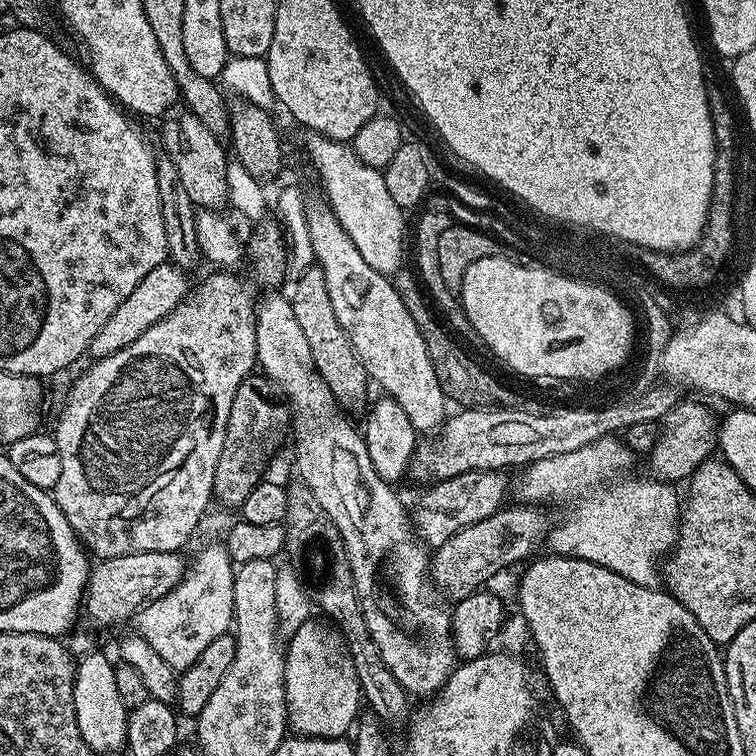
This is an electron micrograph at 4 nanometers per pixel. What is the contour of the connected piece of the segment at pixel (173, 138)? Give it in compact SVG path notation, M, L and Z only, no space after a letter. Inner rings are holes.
M173 110L163 117L160 140L164 143L163 155L178 166L178 178L182 182L190 202L200 210L220 210L229 203L226 170L230 163L229 153L224 153L221 137L206 130L193 112Z

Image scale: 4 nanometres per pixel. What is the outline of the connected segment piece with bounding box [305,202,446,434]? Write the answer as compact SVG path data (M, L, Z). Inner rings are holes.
M319 203L307 205L306 222L309 223L314 264L326 274L326 291L334 305L334 315L364 363L369 381L373 385L381 384L383 395L402 406L417 433L435 433L446 419L444 386L434 370L428 347L410 310L402 306L395 283L374 270L374 266L369 266L366 258L358 254L358 246L350 242L350 234L342 230L327 203Z

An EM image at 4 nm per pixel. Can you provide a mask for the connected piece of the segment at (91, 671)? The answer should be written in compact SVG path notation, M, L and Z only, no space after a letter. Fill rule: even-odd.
M92 652L76 665L76 681L74 682L74 714L78 718L78 730L82 730L82 738L86 746L90 746L93 754L100 752L116 752L128 743L129 708L118 698L118 685L114 683L114 664L100 652Z

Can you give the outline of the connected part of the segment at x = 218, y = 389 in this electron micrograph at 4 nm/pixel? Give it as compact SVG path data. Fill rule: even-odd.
M228 270L213 271L213 276L208 276L200 285L193 287L189 291L188 297L180 303L177 308L170 314L166 314L166 318L162 318L162 322L156 322L154 326L150 326L150 330L146 330L146 334L142 334L142 338L134 338L134 342L130 342L130 346L126 346L122 350L118 350L118 354L110 354L106 358L95 361L91 366L92 369L73 386L68 392L68 401L64 404L64 409L60 412L60 421L56 424L54 435L58 442L58 458L62 458L62 474L58 478L54 489L54 499L56 504L62 510L62 514L66 514L66 522L70 522L70 526L74 530L74 534L80 539L81 544L93 557L100 560L109 560L110 558L118 558L122 554L146 554L147 552L180 552L183 544L191 538L196 532L196 527L200 524L200 519L204 516L204 511L211 505L214 500L212 487L214 486L214 474L218 470L218 458L222 458L222 450L224 449L224 439L228 433L228 419L230 418L230 406L234 406L234 394L238 394L238 386L247 376L253 375L254 369L257 367L256 362L256 305L257 301L252 300L252 296L248 293L248 288L244 284L236 284L236 280L232 277L233 273Z

